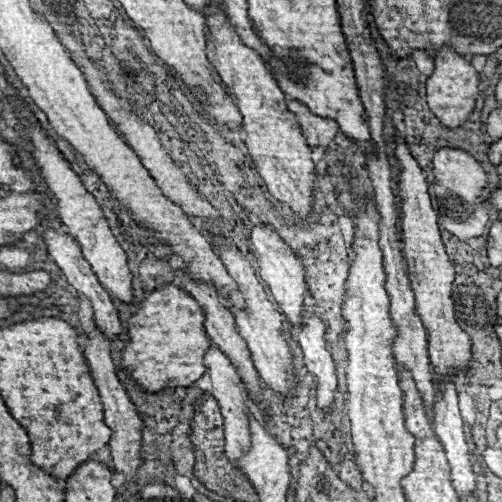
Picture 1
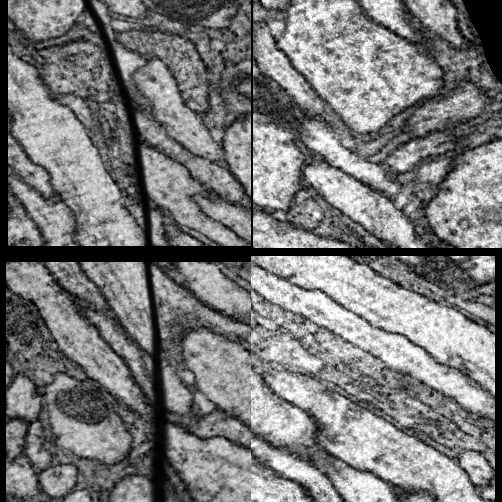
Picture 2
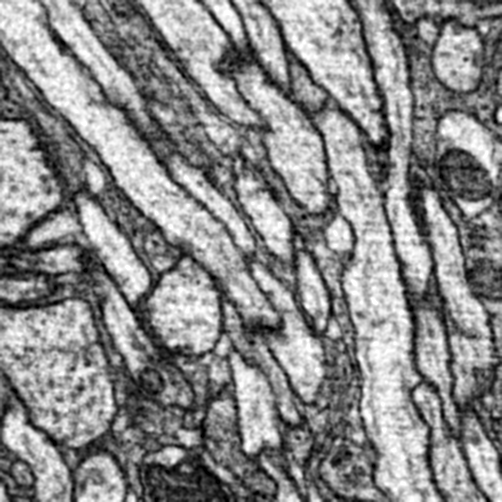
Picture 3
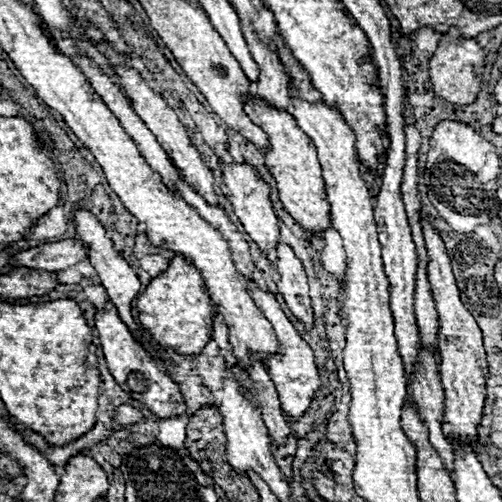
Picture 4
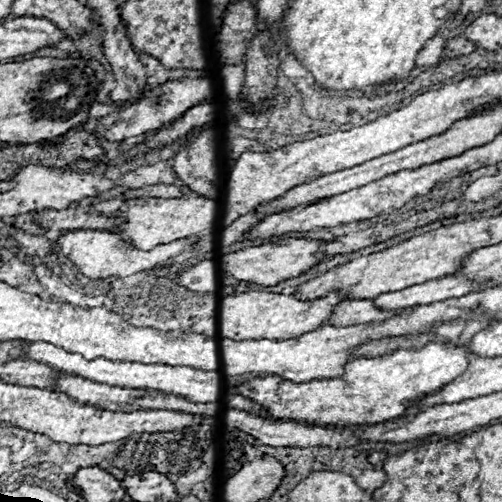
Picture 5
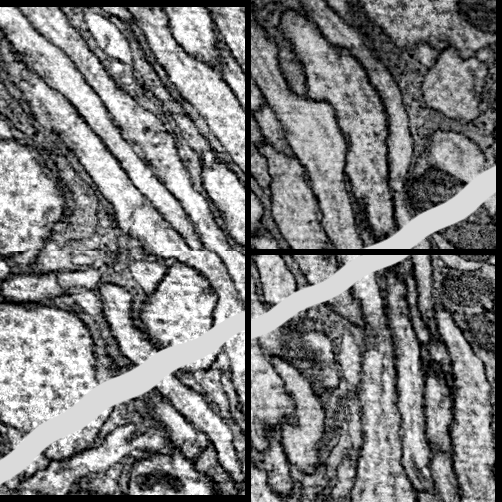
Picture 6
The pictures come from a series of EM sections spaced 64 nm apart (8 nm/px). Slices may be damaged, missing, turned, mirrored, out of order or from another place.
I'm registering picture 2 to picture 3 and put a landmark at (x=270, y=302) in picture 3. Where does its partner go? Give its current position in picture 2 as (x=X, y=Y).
(x=190, y=202)

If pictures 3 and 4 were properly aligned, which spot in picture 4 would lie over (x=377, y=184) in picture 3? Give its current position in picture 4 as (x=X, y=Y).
(x=370, y=193)

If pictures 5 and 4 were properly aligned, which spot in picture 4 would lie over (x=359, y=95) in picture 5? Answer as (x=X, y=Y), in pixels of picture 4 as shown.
(x=63, y=160)

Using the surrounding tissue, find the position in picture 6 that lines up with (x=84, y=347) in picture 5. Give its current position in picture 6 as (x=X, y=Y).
(x=392, y=404)

